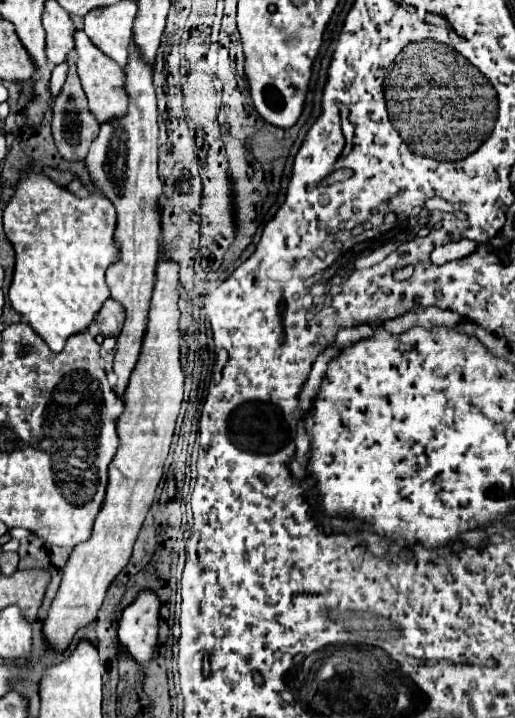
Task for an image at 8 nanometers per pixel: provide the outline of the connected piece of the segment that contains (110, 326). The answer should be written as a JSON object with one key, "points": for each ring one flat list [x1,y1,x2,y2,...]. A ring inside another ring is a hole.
{"points":[[107,299,103,303,103,307,99,309,99,315,95,317,95,321,99,327,105,329,107,337,117,337,123,327,123,321,125,321,125,311,123,311,123,307,119,307,117,301]]}

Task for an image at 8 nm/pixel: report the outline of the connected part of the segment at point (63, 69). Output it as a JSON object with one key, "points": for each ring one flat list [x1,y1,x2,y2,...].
{"points":[[66,62,56,66,53,69,49,87,52,96,57,96,61,92,61,87,63,86,63,83,67,77,67,71,68,65]]}

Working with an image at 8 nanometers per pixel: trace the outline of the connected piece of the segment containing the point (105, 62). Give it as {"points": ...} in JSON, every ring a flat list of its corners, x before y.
{"points":[[75,31,75,51,77,51,77,73,81,77,83,91,89,99,89,109,95,113,99,123,109,121,117,115,123,115,127,111,127,93,123,89,125,75,123,69,107,55,103,55,83,31]]}

